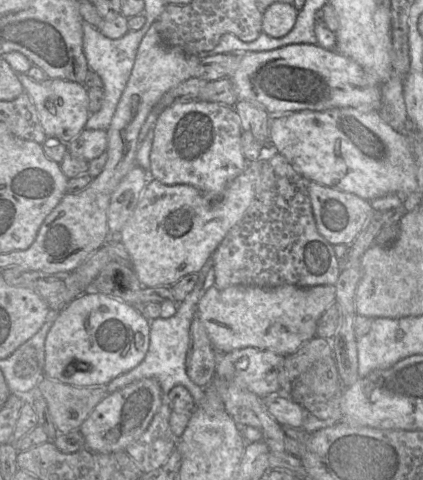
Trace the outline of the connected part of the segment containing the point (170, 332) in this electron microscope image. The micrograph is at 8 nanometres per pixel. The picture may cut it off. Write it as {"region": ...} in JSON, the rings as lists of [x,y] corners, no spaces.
{"region":[[[208,260],[198,272],[198,281],[193,290],[185,297],[185,299],[177,303],[176,313],[169,318],[156,318],[150,320],[150,338],[149,348],[143,361],[128,371],[122,374],[107,384],[108,394],[123,388],[124,386],[131,384],[135,381],[144,378],[156,379],[160,386],[164,396],[177,385],[184,386],[191,393],[196,407],[200,404],[204,397],[204,388],[196,385],[187,375],[186,372],[186,355],[189,345],[189,331],[192,319],[196,315],[196,309],[198,301],[201,295],[205,292],[203,290],[203,283],[207,272],[212,268],[212,261]]]}

